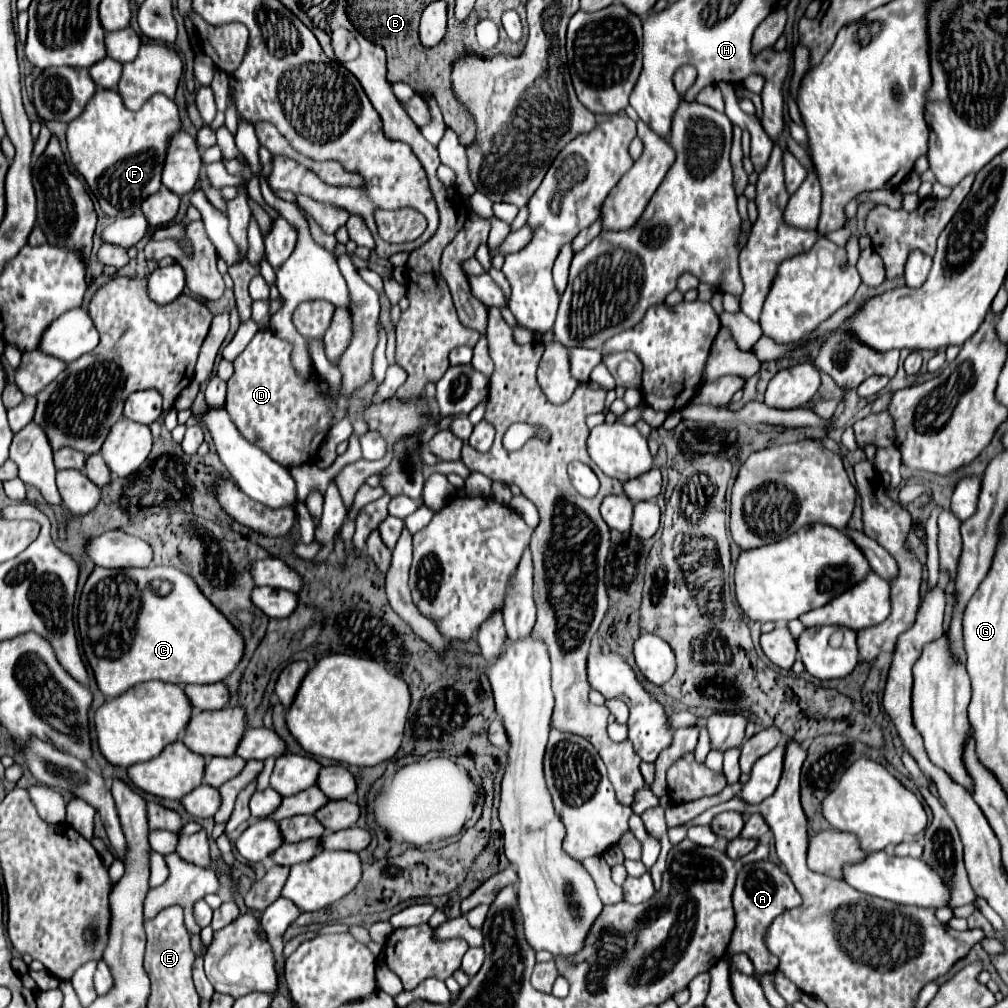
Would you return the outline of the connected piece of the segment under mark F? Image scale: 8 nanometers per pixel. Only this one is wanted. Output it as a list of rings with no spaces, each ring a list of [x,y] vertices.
[[[98,89],[80,117],[68,123],[66,143],[72,165],[86,179],[102,211],[110,217],[130,217],[146,197],[160,189],[166,145],[182,123],[178,107],[164,95],[154,95],[140,111],[128,111],[116,91]]]

